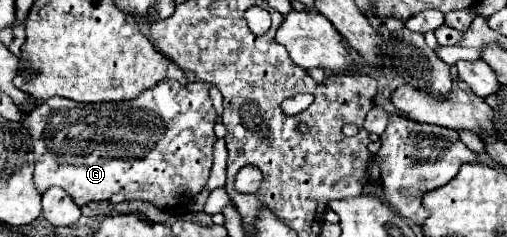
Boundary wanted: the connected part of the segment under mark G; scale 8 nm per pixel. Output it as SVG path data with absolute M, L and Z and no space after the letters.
M163 80L141 92L129 102L107 104L79 104L73 100L51 98L37 104L29 116L23 118L23 126L33 138L35 154L35 188L43 194L51 186L67 190L77 206L89 202L109 200L113 194L123 192L127 200L151 202L157 208L173 208L193 200L207 184L209 170L213 166L213 126L217 112L209 98L207 82L191 82L181 86L177 80Z

